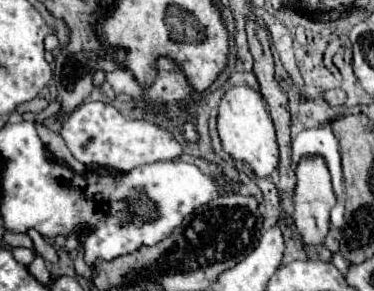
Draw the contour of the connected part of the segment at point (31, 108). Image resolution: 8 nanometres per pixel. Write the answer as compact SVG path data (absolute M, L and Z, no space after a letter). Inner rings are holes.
M34 98L34 100L30 100L30 102L20 104L16 110L18 110L20 114L24 114L24 112L34 112L34 114L38 114L38 112L42 112L46 106L48 106L48 102L46 102L44 98Z

